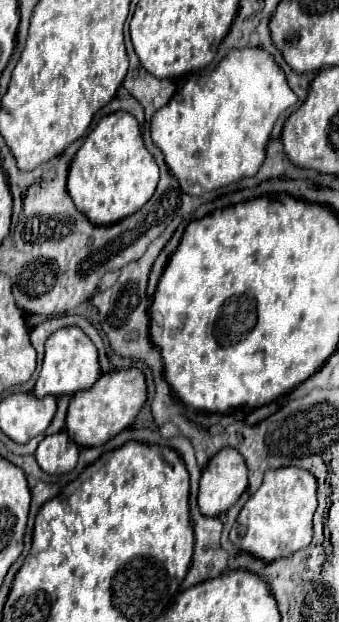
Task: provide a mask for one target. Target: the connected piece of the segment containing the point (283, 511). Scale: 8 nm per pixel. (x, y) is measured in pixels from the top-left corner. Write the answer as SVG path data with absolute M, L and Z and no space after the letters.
M298 467L268 469L260 489L244 503L232 531L230 541L262 561L276 561L306 549L312 541L312 515L316 511L316 477Z

